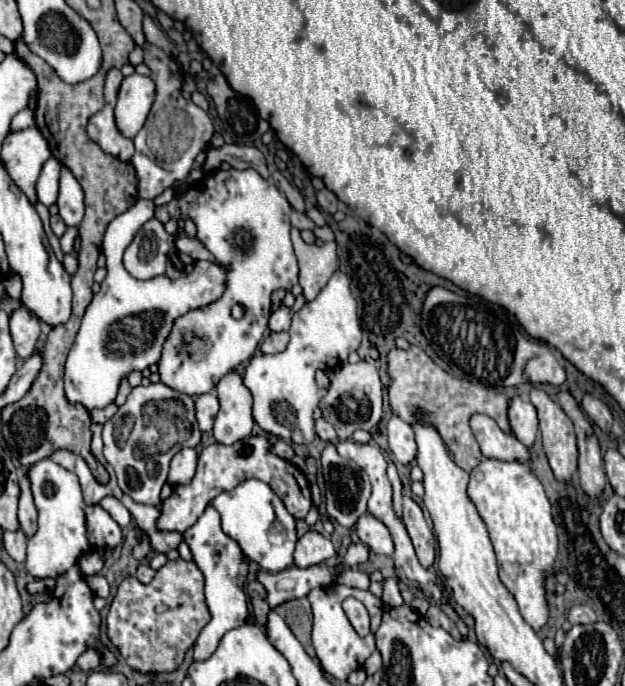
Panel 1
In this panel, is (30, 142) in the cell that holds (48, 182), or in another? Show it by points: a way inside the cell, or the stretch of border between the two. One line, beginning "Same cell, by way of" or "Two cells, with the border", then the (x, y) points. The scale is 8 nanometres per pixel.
Two cells, with the border (37, 201), (37, 192), (35, 189), (36, 182), (38, 181), (40, 172), (42, 171), (42, 166), (52, 157)

